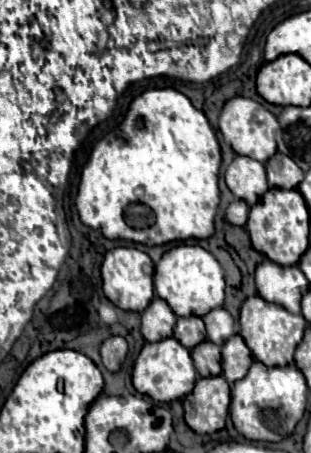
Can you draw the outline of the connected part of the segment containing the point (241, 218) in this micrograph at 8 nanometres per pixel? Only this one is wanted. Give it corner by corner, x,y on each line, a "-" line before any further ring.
240,199
238,201
232,201
230,207
228,207
228,211
226,211
226,219
232,225
244,227
246,221
248,221
248,211
250,211
250,207
248,207
246,201
240,201

